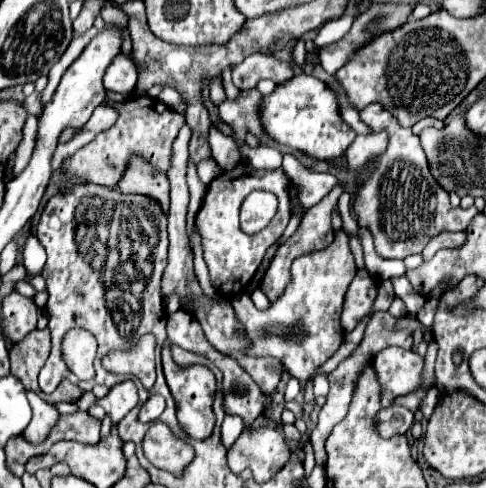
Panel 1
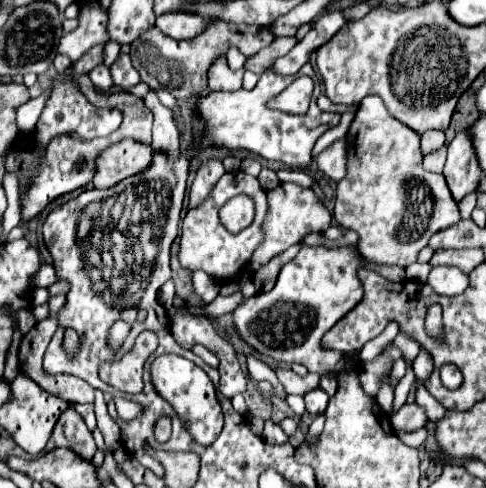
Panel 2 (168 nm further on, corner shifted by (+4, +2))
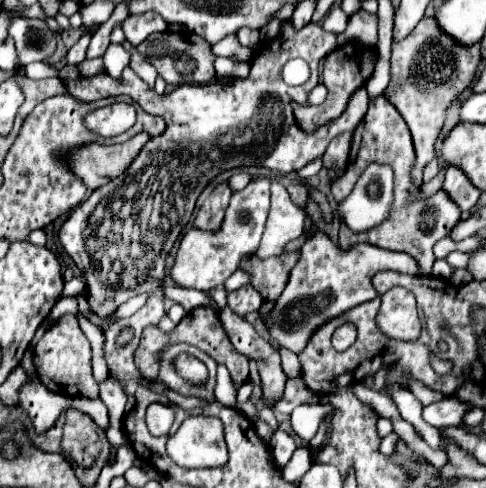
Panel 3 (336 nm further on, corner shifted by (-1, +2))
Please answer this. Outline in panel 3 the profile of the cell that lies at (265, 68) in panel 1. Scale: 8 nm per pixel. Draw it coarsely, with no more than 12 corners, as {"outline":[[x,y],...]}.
{"outline":[[332,8],[322,28],[332,34],[346,30],[348,16],[342,8]]}

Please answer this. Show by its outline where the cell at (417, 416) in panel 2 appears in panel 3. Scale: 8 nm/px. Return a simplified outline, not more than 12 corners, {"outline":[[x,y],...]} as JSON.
{"outline":[[454,396],[424,406],[422,418],[434,426],[458,426],[470,404]]}

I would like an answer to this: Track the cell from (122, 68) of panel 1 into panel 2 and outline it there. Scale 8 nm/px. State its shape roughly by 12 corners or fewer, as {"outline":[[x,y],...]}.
{"outline":[[119,42],[105,44],[103,62],[111,66],[117,60]]}

